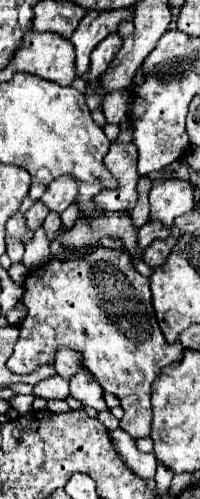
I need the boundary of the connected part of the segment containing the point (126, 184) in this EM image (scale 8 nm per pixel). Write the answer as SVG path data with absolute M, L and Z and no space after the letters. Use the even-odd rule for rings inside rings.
M115 143L105 155L105 167L117 179L115 189L103 189L93 199L105 211L131 211L137 205L137 147L133 143Z

